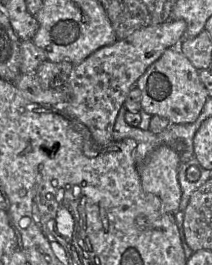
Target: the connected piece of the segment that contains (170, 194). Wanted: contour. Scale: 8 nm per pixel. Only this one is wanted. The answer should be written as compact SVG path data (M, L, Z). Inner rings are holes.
M168 145L154 149L142 165L137 165L142 189L160 200L161 209L176 214L182 191L178 181L180 155Z

